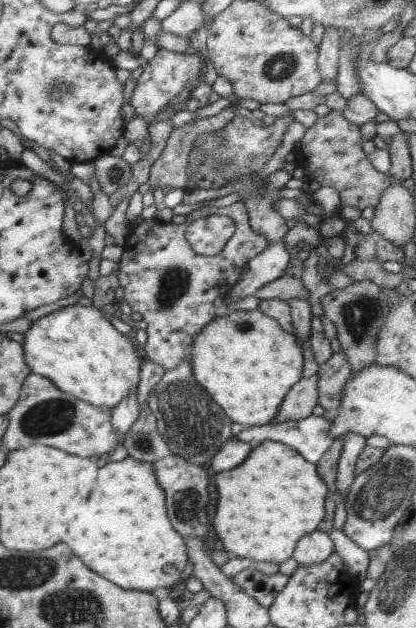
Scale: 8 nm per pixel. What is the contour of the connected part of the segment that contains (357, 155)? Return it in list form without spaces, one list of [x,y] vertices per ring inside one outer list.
[[[332,110],[325,116],[318,117],[317,122],[306,128],[302,138],[302,147],[296,153],[298,166],[309,168],[311,175],[308,179],[318,182],[321,186],[332,186],[339,192],[341,206],[355,206],[359,210],[367,206],[375,206],[381,198],[381,193],[395,182],[390,180],[390,176],[377,172],[378,170],[370,163],[368,156],[365,155],[361,143],[364,141],[359,131],[360,125],[349,122],[340,110]]]

